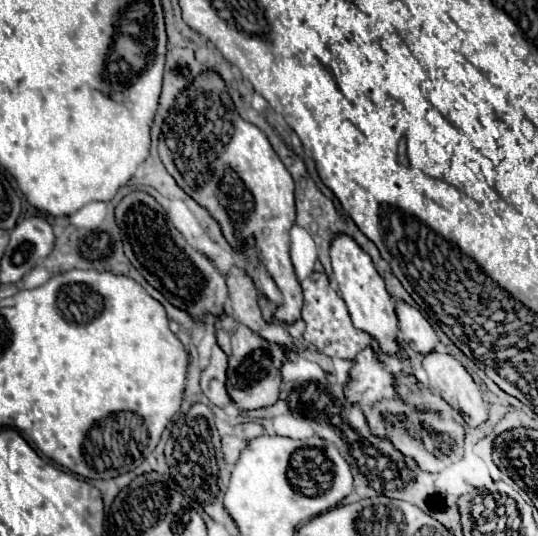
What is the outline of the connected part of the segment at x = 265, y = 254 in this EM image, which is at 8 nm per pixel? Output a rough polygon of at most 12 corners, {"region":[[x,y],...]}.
{"region":[[217,71],[177,97],[157,149],[235,249],[255,237],[299,319],[293,177]]}

